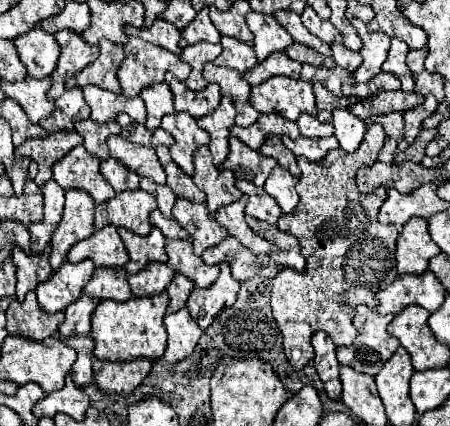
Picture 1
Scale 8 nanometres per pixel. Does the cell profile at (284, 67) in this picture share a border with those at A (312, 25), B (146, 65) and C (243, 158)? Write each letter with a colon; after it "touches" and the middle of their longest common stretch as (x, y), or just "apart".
A: apart
B: apart
C: apart

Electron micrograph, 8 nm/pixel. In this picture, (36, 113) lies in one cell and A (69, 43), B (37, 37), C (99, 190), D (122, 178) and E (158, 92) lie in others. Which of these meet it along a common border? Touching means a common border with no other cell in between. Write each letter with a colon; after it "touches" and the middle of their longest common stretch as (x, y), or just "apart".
A: touches (49, 89)
B: touches (37, 77)
C: apart
D: apart
E: apart

